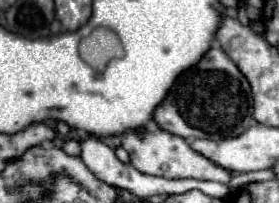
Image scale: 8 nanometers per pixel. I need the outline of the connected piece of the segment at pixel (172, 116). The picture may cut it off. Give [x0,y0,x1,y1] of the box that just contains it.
[154,45,252,139]

